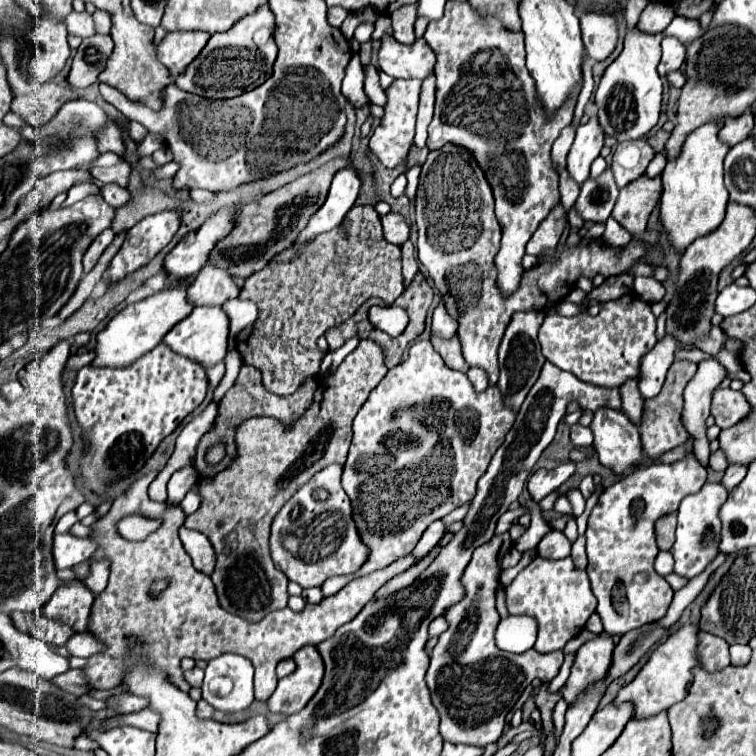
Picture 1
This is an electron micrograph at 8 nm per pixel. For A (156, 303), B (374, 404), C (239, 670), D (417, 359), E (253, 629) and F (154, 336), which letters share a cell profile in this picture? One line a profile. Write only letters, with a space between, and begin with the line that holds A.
A F
B D
C
E

